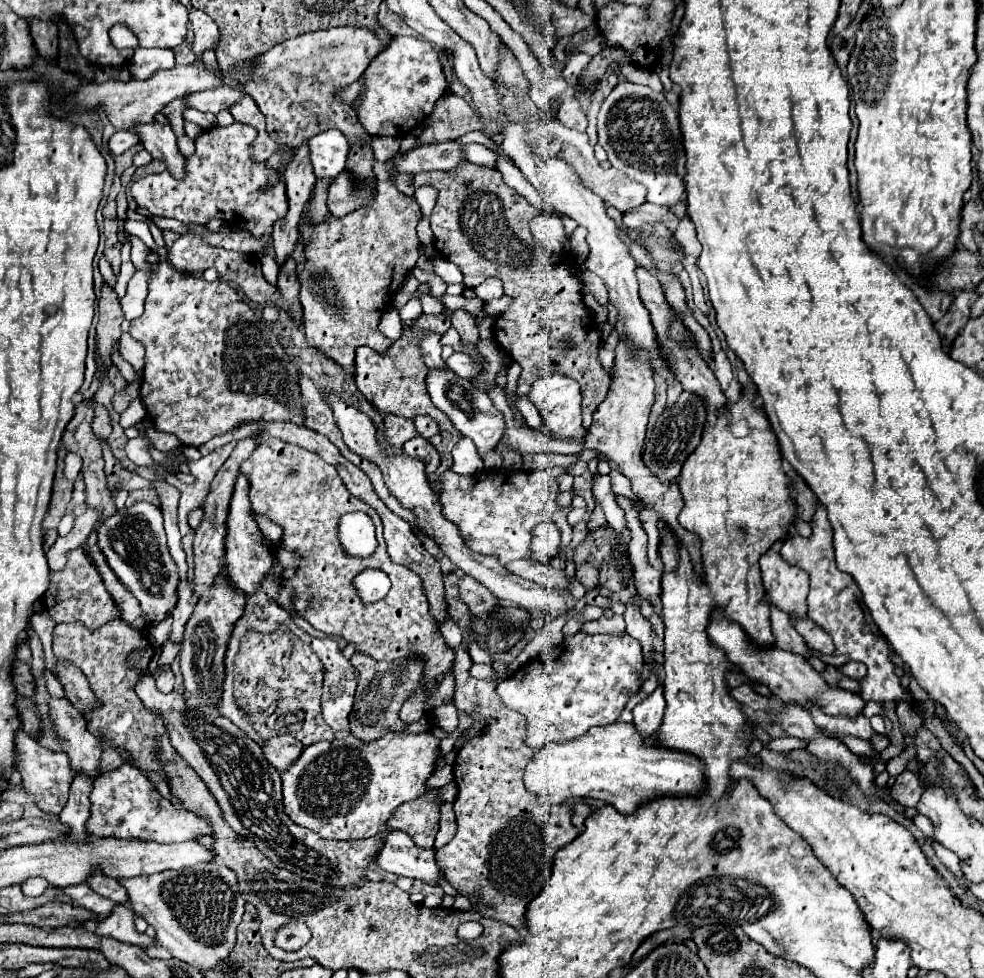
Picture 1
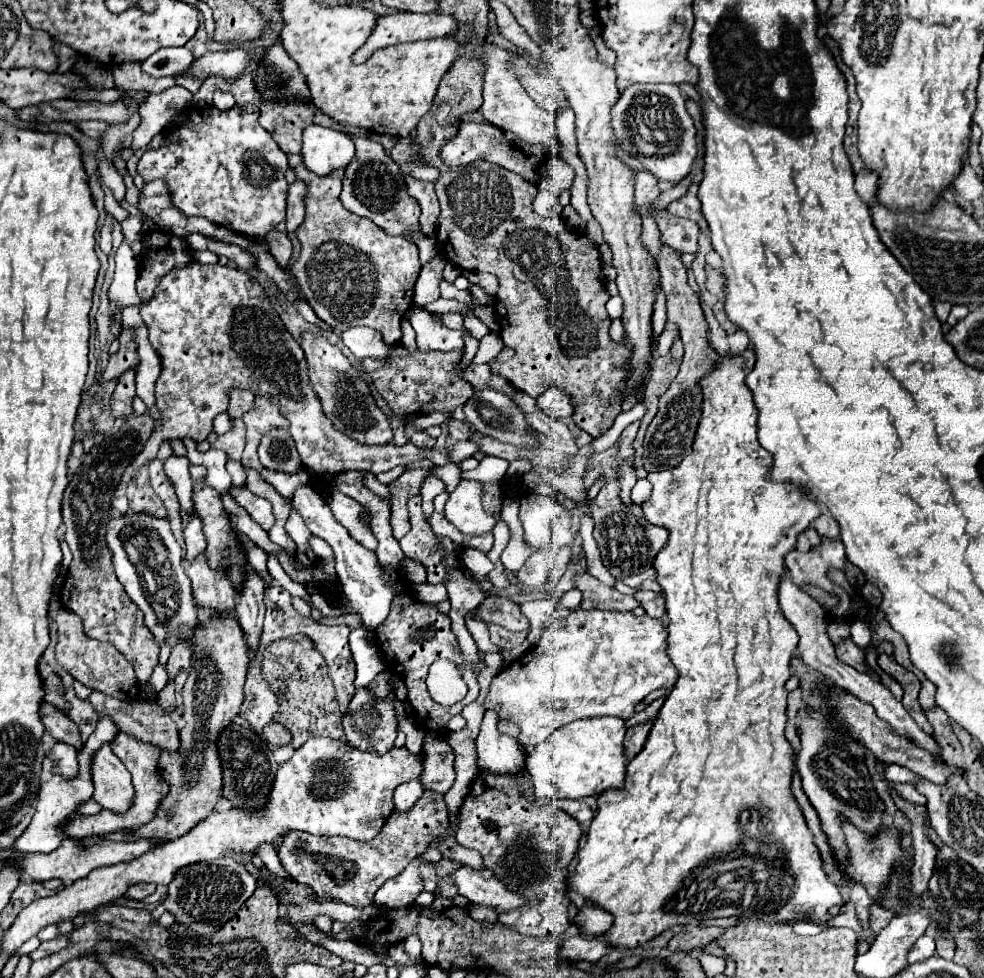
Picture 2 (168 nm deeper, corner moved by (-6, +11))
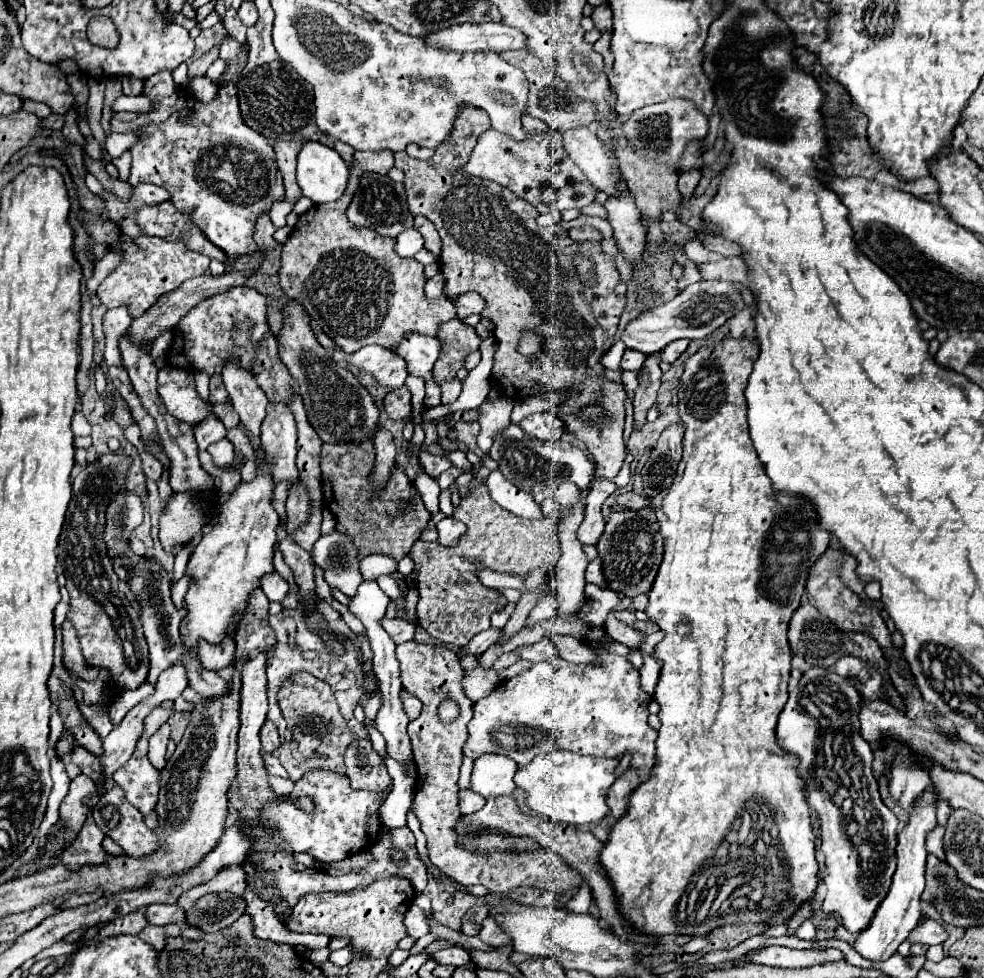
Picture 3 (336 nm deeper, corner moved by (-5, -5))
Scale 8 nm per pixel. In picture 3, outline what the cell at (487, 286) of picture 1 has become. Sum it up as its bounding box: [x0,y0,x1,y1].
[456,292,486,318]

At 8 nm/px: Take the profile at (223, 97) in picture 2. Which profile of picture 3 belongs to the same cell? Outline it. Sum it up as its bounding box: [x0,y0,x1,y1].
[188,76,218,104]

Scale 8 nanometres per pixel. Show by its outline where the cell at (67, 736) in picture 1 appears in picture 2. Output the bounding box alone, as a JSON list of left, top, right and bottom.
[93,744,135,814]

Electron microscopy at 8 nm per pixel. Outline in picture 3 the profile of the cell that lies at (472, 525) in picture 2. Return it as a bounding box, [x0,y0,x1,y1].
[438,518,466,546]

